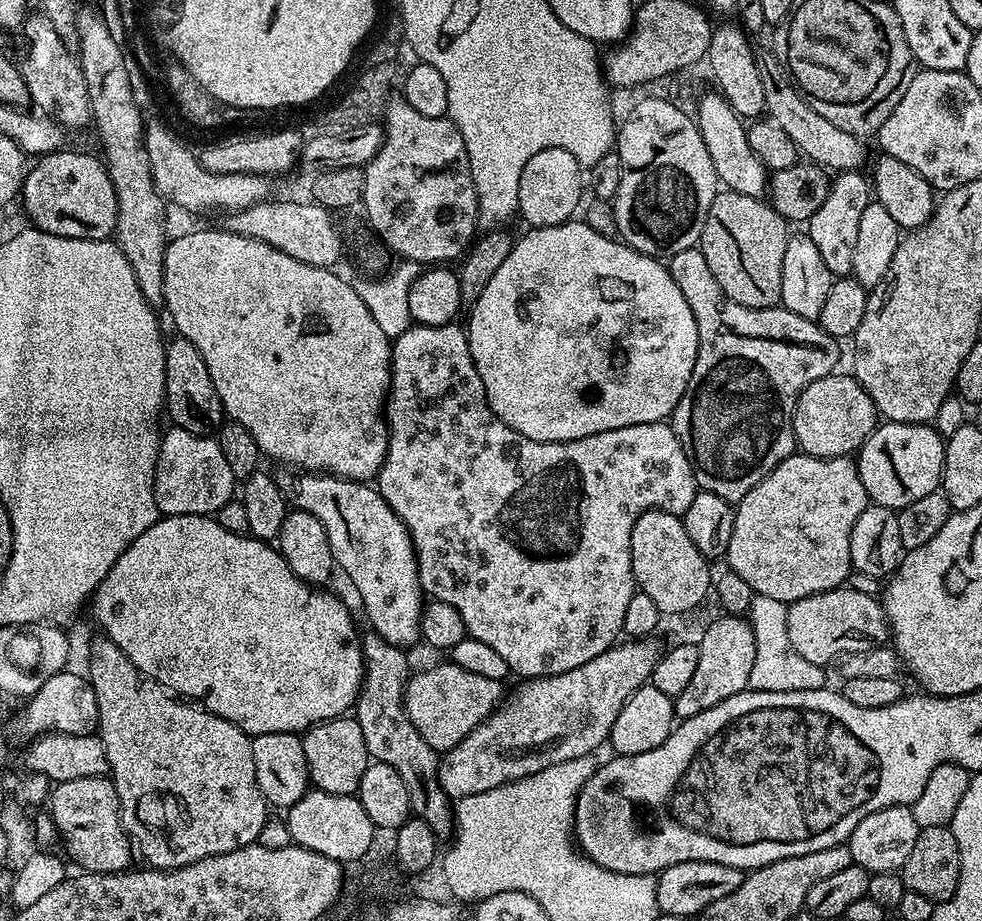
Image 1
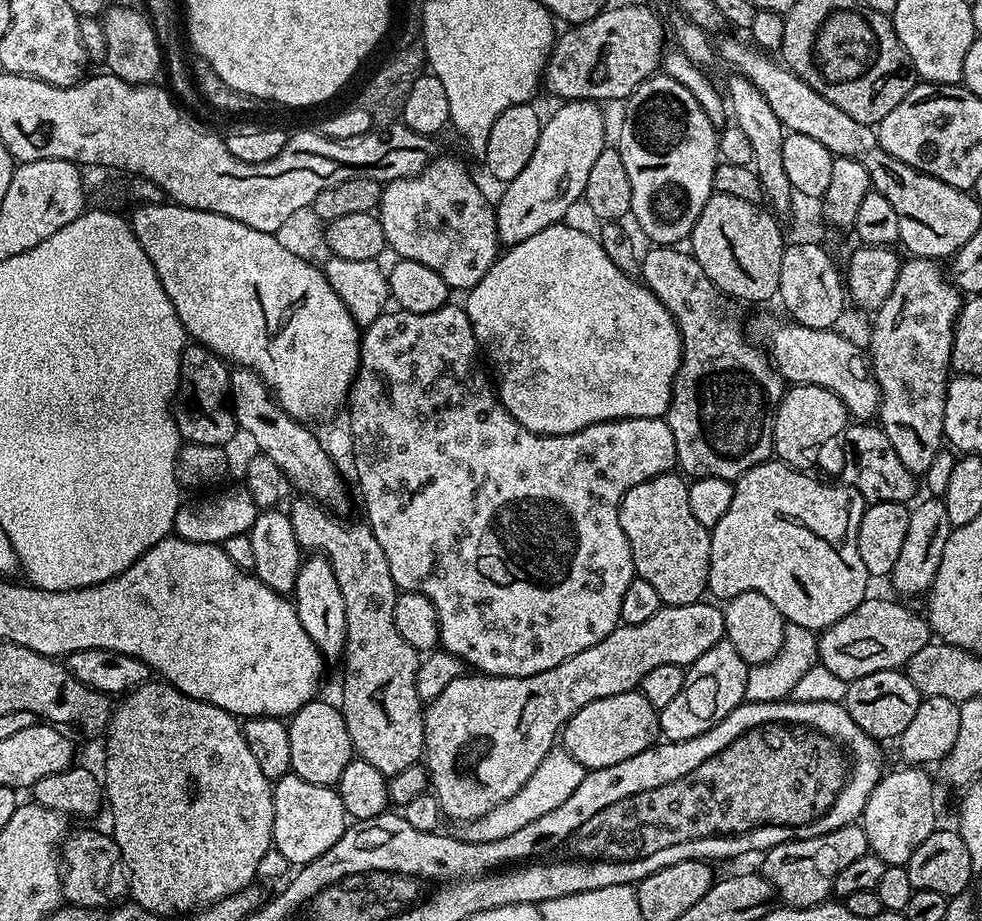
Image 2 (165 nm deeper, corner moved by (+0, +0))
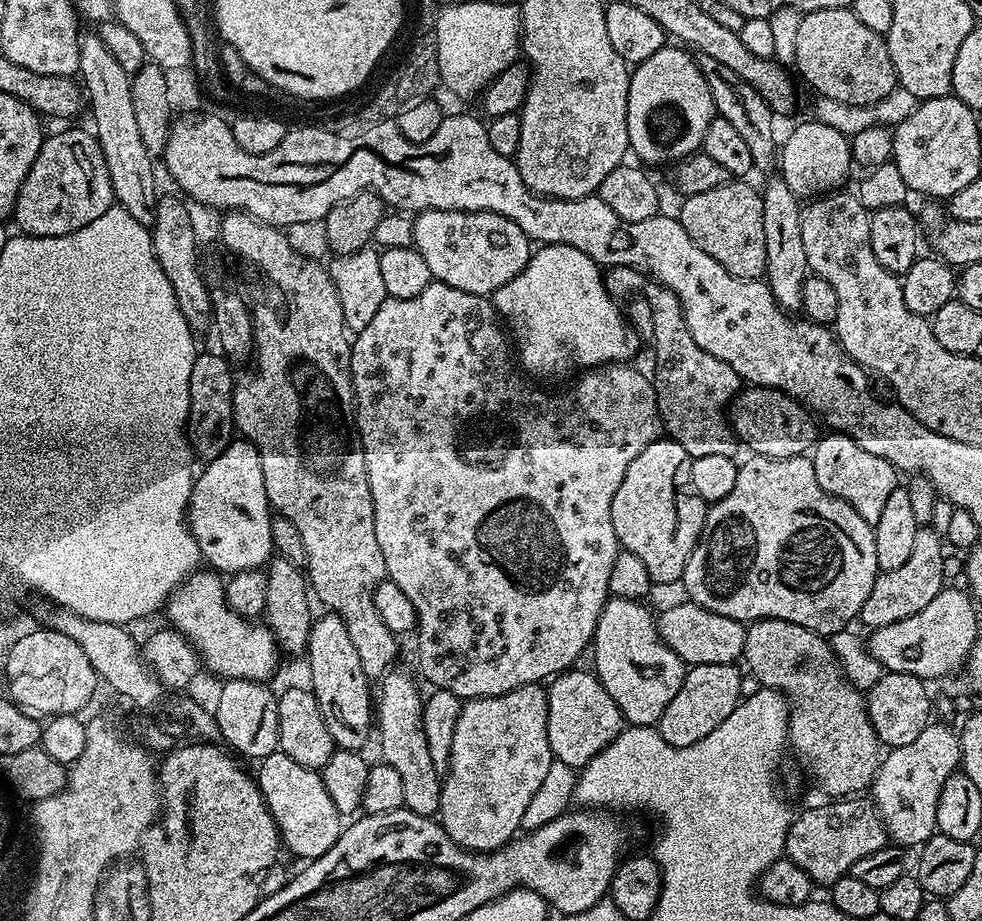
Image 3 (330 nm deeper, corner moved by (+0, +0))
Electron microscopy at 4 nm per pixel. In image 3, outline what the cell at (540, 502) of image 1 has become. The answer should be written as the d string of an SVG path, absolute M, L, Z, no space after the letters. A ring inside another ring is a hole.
M435 282L428 284L426 290L422 290L422 294L414 294L414 298L388 296L382 302L382 306L379 307L378 314L374 315L374 318L367 323L366 328L355 333L352 340L352 385L356 395L356 429L360 435L362 450L366 458L366 478L370 482L370 494L374 502L374 534L378 538L378 547L382 549L382 558L386 558L387 579L393 580L406 593L406 598L410 598L410 602L414 602L416 656L420 659L421 674L432 683L433 689L446 690L450 694L459 696L461 701L490 698L498 694L513 692L527 684L540 684L549 678L555 678L560 673L569 671L575 665L572 663L584 651L589 651L592 635L595 634L598 626L598 618L602 614L605 602L610 599L608 590L610 570L614 570L614 558L618 558L618 554L622 550L618 538L614 534L614 522L610 522L610 502L614 502L614 490L618 490L618 486L622 486L622 478L626 478L626 470L630 470L630 462L634 462L634 458L638 458L638 454L642 454L642 450L646 450L646 446L650 446L650 442L661 439L662 436L660 411L656 405L656 385L649 377L647 380L638 369L631 368L632 366L628 362L613 362L585 371L581 375L584 377L569 392L552 397L550 393L543 392L540 388L531 388L527 384L529 381L518 371L517 365L514 363L513 353L510 351L509 337L506 335L505 329L502 327L501 317L489 297L466 294L466 290L454 290L454 286Z

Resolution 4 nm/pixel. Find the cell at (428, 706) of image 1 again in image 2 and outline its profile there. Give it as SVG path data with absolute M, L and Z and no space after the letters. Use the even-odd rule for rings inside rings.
M708 603L662 606L658 610L658 614L653 614L647 622L638 622L638 626L620 624L613 632L606 634L606 638L602 638L602 642L582 650L582 654L574 654L574 658L566 658L566 662L558 662L558 666L554 666L554 670L542 670L542 674L530 674L529 676L465 674L454 678L454 682L450 682L450 686L446 686L446 690L442 690L442 694L438 694L438 698L427 701L424 708L424 754L422 760L430 773L430 788L436 801L440 804L441 813L447 819L449 816L452 820L460 820L459 822L481 820L483 816L490 814L490 810L494 810L494 806L506 802L506 798L512 798L514 794L518 794L518 790L522 790L522 786L526 786L526 782L530 782L530 774L534 774L534 770L538 770L542 758L546 758L546 754L551 752L557 743L568 719L578 710L582 710L582 706L586 706L598 698L610 698L614 694L637 691L641 682L646 678L646 674L650 674L650 670L658 670L658 666L674 666L675 664L687 666L693 664L698 658L702 658L702 654L706 654L706 650L710 650L710 646L714 646L719 640L725 639L724 609L715 603L712 603L713 605Z

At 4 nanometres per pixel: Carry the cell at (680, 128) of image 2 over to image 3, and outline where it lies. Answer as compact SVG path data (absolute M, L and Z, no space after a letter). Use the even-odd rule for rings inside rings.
M665 46L650 54L628 77L628 142L631 155L645 160L640 161L645 165L671 165L695 153L703 145L704 131L716 110L697 57L683 47L672 47L676 48Z

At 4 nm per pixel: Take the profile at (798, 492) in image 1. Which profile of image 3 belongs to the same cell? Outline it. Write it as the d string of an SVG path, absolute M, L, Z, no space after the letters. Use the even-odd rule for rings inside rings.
M755 454L747 457L749 460L738 467L738 478L734 478L734 490L726 494L717 504L711 505L704 519L704 529L686 562L686 570L682 577L684 592L689 601L714 614L722 614L726 618L734 618L741 622L753 620L785 620L798 626L806 626L806 630L817 632L820 636L831 638L835 632L845 631L851 620L855 621L860 615L866 598L870 598L870 590L874 590L874 582L880 572L878 554L874 546L876 530L866 522L866 518L858 515L858 510L842 498L834 498L834 494L826 494L822 486L818 486L818 478L814 478L814 466L807 455L791 456L790 458L770 458Z

